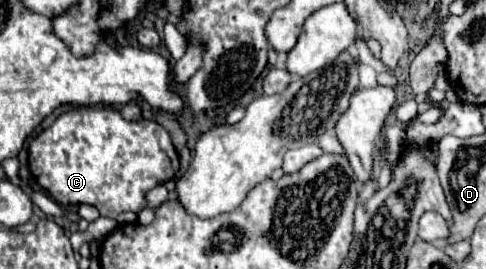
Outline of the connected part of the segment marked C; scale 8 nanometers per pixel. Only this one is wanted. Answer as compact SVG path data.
M78 106L59 116L39 141L33 141L29 169L57 203L87 203L97 207L103 217L115 219L121 211L145 209L145 193L175 177L179 155L169 133L157 121L125 121L118 110Z

